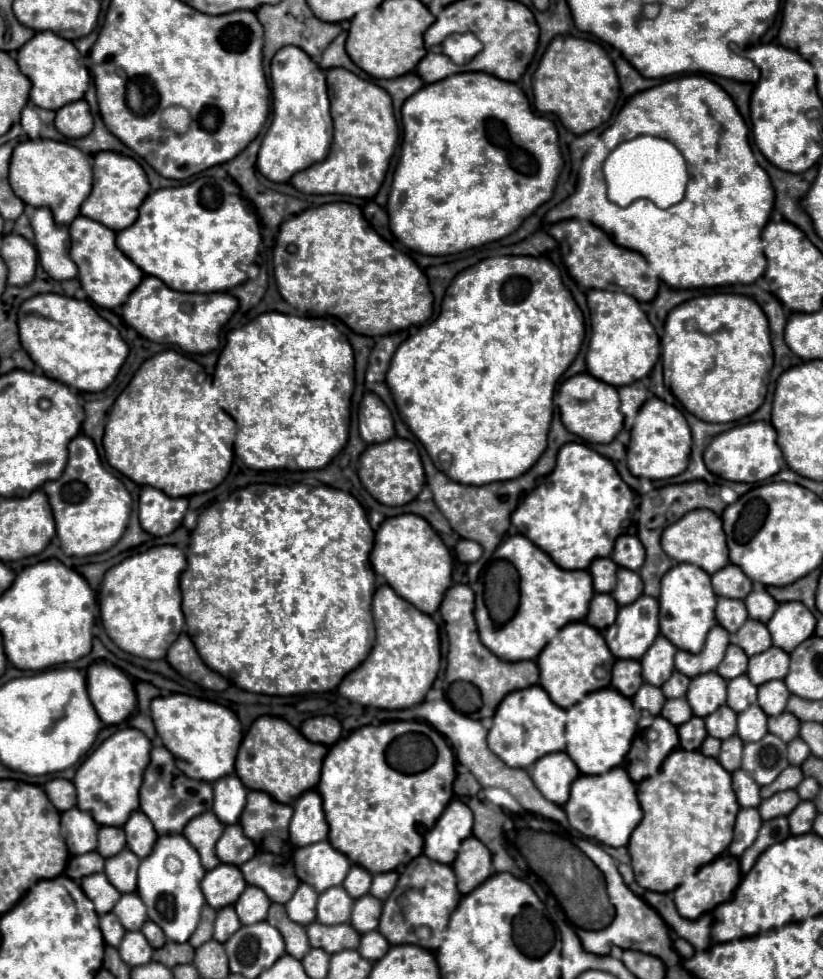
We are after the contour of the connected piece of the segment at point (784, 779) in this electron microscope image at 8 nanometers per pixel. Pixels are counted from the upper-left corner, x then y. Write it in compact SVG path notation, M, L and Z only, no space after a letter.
M789 765L771 785L761 787L761 799L769 799L771 795L779 793L779 791L787 791L787 789L795 789L801 781L803 781L803 771L795 765Z

